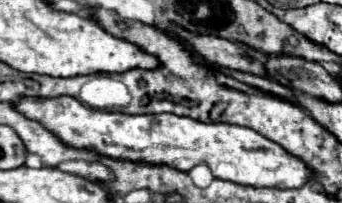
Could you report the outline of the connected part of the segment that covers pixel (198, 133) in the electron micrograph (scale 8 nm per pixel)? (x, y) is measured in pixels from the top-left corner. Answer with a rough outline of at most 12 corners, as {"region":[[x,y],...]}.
{"region":[[74,97],[18,111],[112,159],[206,163],[216,179],[302,187],[314,171],[254,129],[126,115]]}

